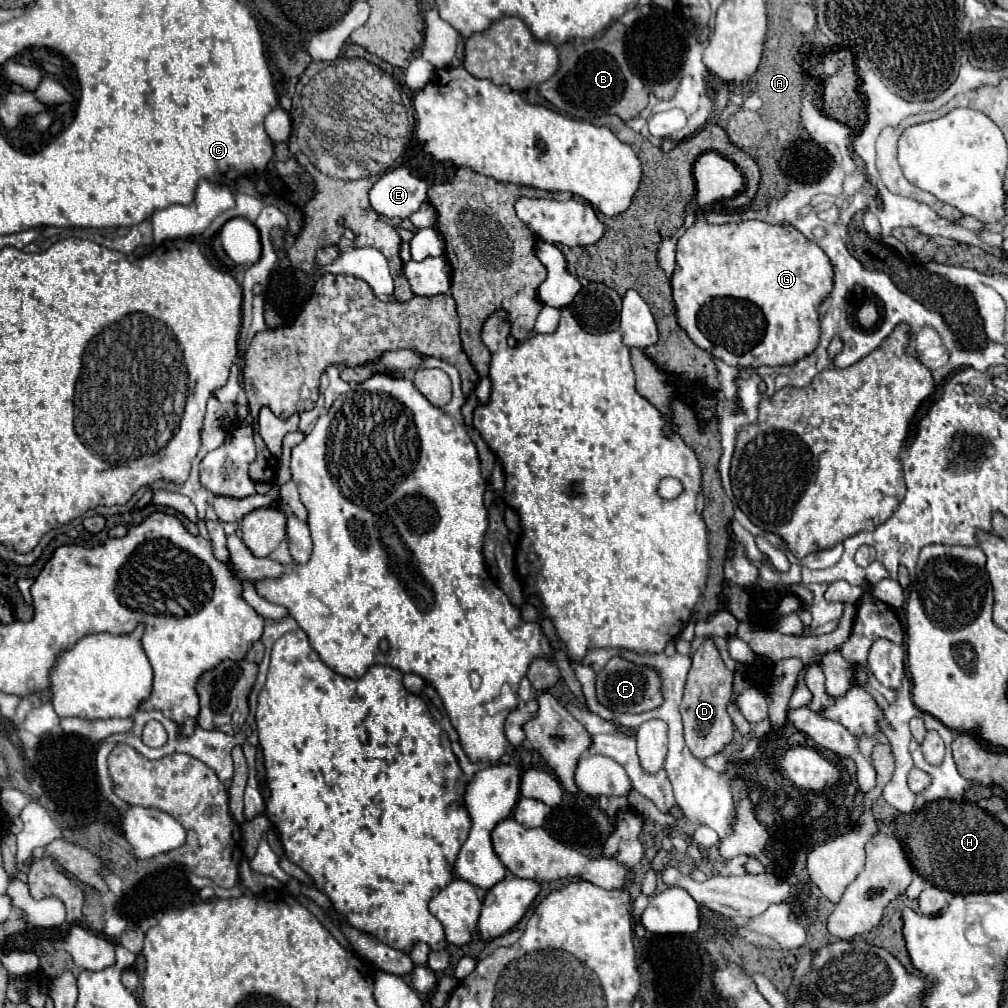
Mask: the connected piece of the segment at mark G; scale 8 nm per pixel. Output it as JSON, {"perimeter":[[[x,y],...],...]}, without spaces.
{"perimeter":[[[698,213],[696,223],[680,237],[678,249],[676,249],[676,269],[672,273],[672,297],[674,297],[674,309],[678,325],[688,333],[688,337],[704,351],[712,353],[716,359],[722,359],[726,365],[738,367],[738,369],[758,369],[762,365],[792,365],[798,359],[806,357],[814,351],[820,337],[820,303],[832,289],[832,265],[826,257],[826,253],[810,239],[806,239],[800,231],[796,231],[792,225],[770,225],[764,221],[742,221],[742,223],[730,223],[730,225],[710,225],[706,223],[704,215]]]}

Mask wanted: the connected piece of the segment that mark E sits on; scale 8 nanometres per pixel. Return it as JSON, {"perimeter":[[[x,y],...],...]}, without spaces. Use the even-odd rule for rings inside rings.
{"perimeter":[[[406,167],[384,173],[370,189],[370,205],[384,217],[410,217],[426,201],[426,183]]]}

